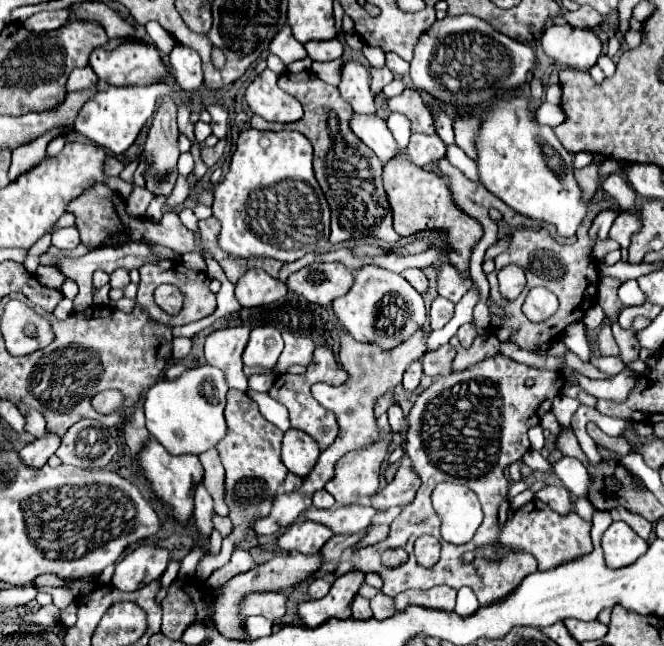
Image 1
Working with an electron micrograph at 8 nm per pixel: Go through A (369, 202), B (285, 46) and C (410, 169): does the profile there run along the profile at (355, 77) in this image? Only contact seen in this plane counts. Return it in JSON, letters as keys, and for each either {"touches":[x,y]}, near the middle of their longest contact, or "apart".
{"A":{"touches":[346,100]},"B":"apart","C":"apart"}

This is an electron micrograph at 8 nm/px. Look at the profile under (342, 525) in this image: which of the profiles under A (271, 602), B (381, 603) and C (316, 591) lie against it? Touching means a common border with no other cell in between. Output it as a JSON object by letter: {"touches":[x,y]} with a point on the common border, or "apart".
{"A":"apart","B":"apart","C":"apart"}

